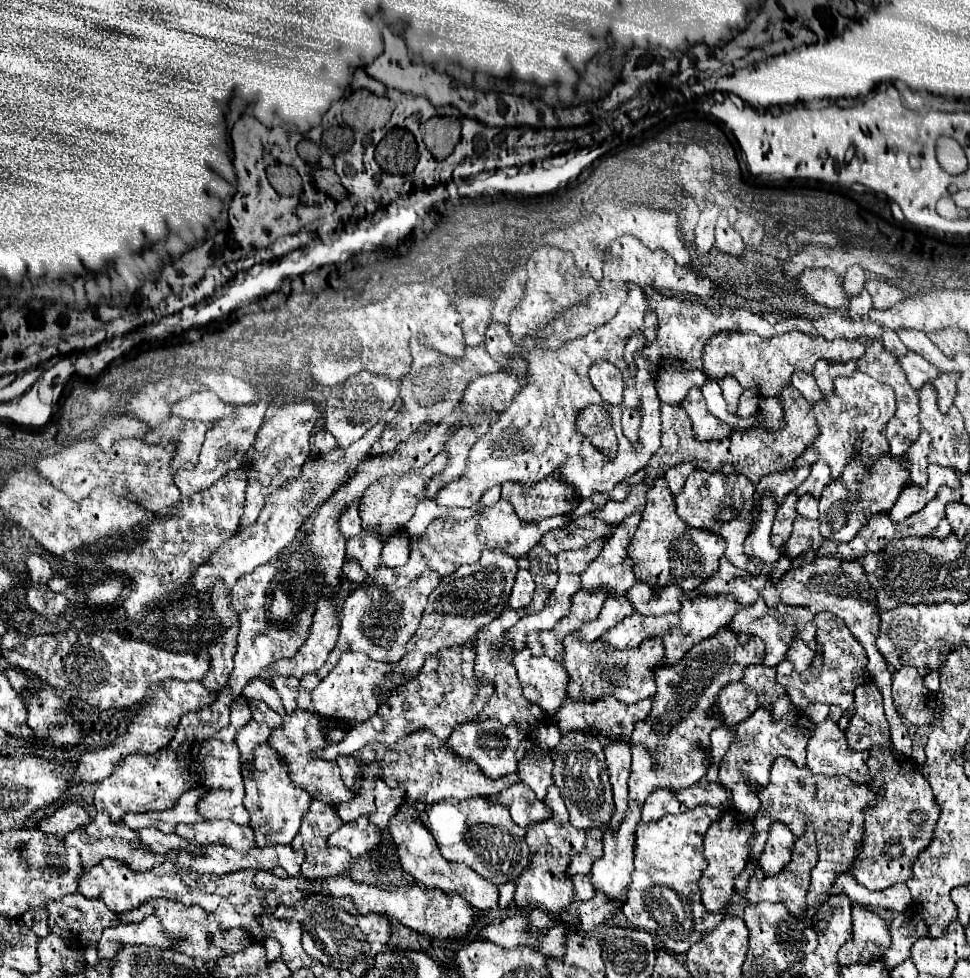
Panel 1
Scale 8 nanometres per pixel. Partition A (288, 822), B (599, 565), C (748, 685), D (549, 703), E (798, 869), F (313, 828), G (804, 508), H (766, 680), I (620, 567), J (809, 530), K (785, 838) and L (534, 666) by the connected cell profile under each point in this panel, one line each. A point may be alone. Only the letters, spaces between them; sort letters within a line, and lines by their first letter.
A
B I
C H
D L
E
F
G
J
K

